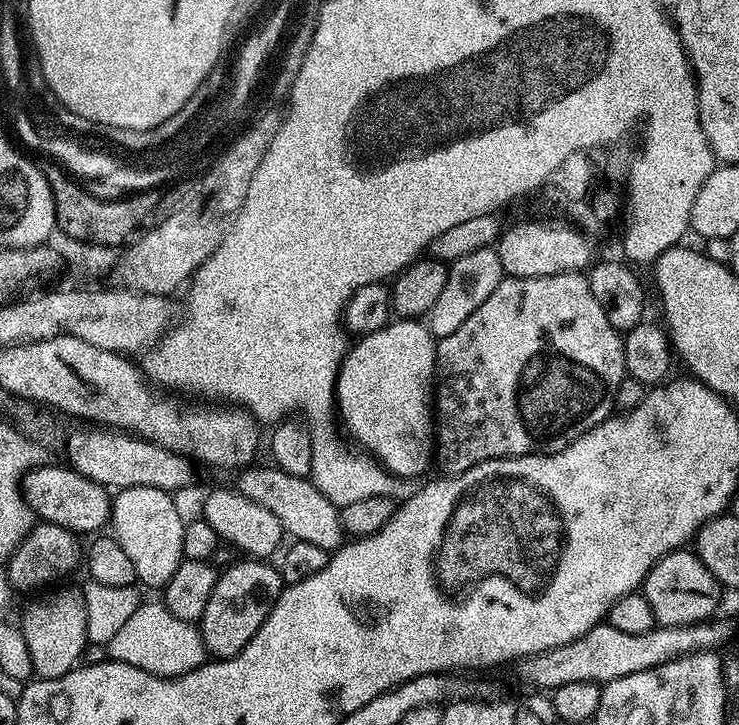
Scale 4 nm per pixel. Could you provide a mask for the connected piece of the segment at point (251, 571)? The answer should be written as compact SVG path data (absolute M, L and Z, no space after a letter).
M240 558L236 562L229 563L217 575L210 602L206 602L206 610L198 621L204 651L216 658L237 656L243 650L262 626L282 587L279 567L272 565L271 568L260 558Z

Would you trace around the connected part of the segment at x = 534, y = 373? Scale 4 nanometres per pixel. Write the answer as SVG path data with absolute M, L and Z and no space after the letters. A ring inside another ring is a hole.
M563 272L562 274L550 274L549 276L539 276L538 278L518 278L517 276L509 276L498 282L498 286L494 290L494 294L490 294L490 298L486 298L486 302L482 302L482 306L478 306L478 310L474 310L474 314L470 314L470 318L466 318L466 322L462 322L462 326L458 326L458 330L454 330L454 334L446 334L436 340L436 378L434 381L434 460L438 465L441 473L457 476L460 472L470 470L470 466L474 466L478 462L486 462L494 458L506 458L507 456L535 456L545 452L557 452L566 447L570 442L583 434L590 431L594 426L598 426L603 420L608 419L614 412L614 394L618 394L618 382L624 380L626 373L624 371L624 341L621 333L617 332L614 326L610 326L610 322L606 319L606 314L602 314L602 306L598 306L598 302L594 302L594 294L590 294L590 286L588 285L587 275L578 272Z

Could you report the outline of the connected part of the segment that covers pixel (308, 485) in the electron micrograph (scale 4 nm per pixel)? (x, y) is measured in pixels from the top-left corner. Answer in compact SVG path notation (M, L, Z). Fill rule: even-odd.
M249 466L235 477L235 491L241 492L250 502L258 502L278 518L278 522L284 527L285 533L292 540L311 542L313 546L322 546L322 550L331 553L345 543L346 533L340 524L340 508L318 490L307 476L294 478L294 474L286 474L281 468L267 466L268 468L256 468Z

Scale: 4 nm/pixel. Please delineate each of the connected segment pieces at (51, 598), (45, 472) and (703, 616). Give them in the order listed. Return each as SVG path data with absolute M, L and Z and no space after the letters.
M60 588L37 595L32 605L18 620L30 658L34 662L34 673L39 679L62 678L81 663L84 647L89 647L88 611L83 591L77 588Z
M41 463L38 468L31 468L25 474L22 481L22 491L24 498L27 500L33 513L45 524L57 524L63 528L69 528L71 532L83 534L83 532L92 532L96 534L101 531L100 528L109 523L112 519L112 496L109 489L103 488L98 482L94 482L90 478L86 478L82 474L78 474L71 466L63 466L59 468L56 464Z
M681 550L663 556L644 579L642 591L646 602L650 602L650 610L654 610L657 625L682 626L683 624L697 624L717 615L716 607L720 604L722 585L706 570L695 551Z

